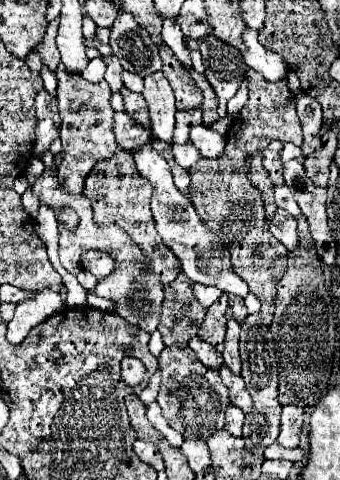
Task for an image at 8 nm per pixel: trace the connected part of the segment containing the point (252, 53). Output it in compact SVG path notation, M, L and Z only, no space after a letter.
M251 28L245 30L245 46L247 46L247 54L243 54L243 58L249 68L261 72L269 82L279 82L287 78L289 66L287 62L283 62L283 56L265 48L257 40L257 32Z

